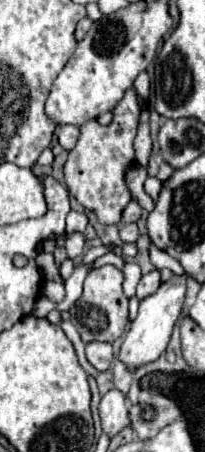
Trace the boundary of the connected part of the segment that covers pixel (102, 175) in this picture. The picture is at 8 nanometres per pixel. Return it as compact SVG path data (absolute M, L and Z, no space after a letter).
M128 88L124 98L114 108L114 120L108 126L98 126L96 120L90 120L80 126L80 138L74 150L70 150L64 164L64 180L68 192L92 214L96 214L100 224L120 224L122 210L132 200L132 194L126 186L126 170L134 164L134 136L140 122L140 104L134 88Z

